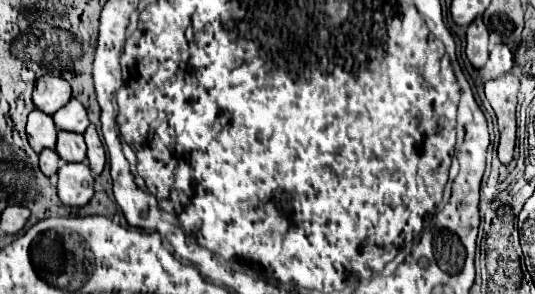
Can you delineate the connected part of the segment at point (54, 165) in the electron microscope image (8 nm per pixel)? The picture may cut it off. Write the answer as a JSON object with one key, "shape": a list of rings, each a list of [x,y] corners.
{"shape":[[[44,148],[40,152],[40,170],[46,174],[46,176],[54,176],[56,170],[60,166],[60,156],[56,154],[56,150],[50,150],[50,148]]]}

